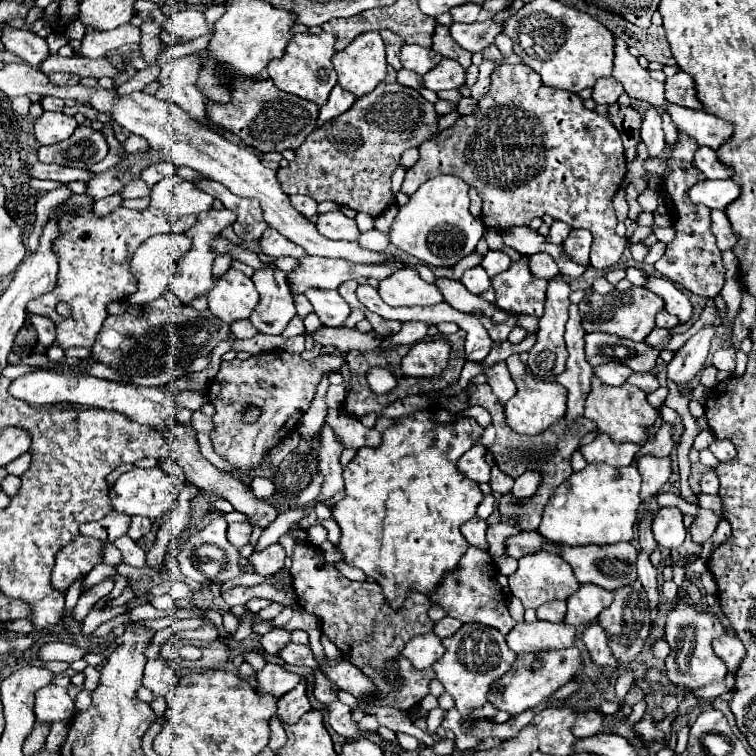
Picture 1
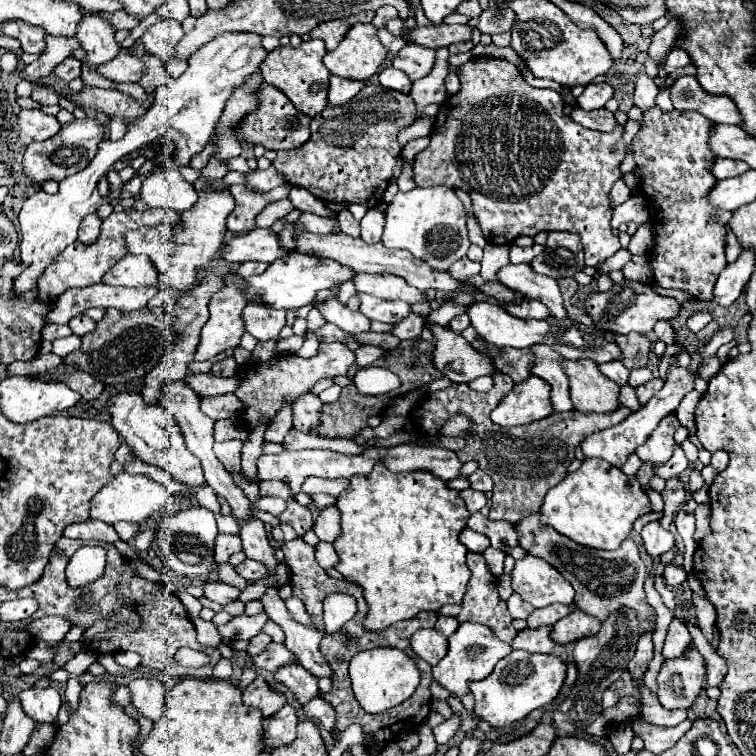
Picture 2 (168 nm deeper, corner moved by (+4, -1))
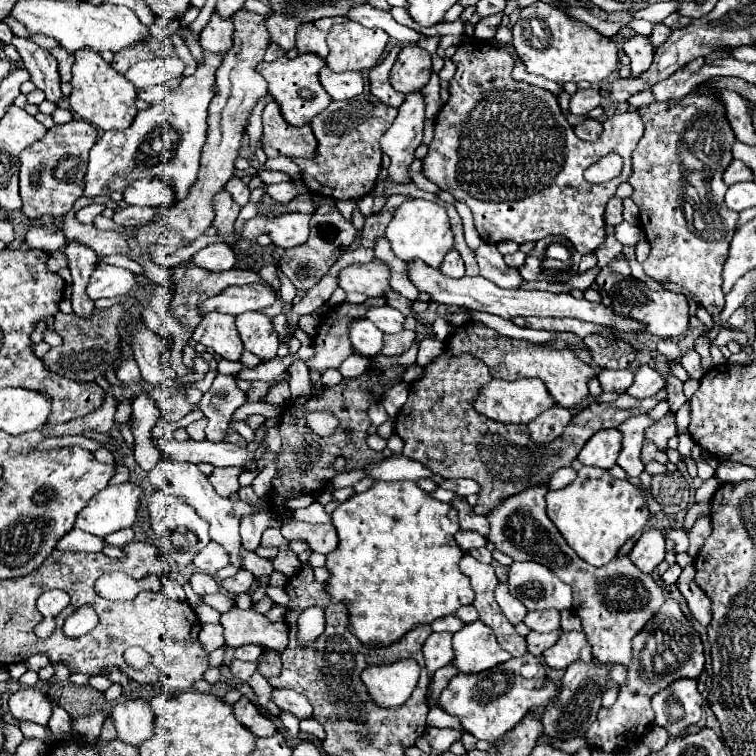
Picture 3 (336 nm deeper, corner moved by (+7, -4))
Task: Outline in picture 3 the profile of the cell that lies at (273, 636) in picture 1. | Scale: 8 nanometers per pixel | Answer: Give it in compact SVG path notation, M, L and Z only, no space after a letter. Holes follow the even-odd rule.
M243 645L243 647L235 649L235 657L241 661L257 661L261 653L263 653L263 649L259 645Z

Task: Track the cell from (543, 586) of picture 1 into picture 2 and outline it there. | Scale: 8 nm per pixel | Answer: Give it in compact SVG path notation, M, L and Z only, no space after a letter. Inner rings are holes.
M526 556L518 560L510 576L512 590L534 608L544 608L556 602L574 602L574 588L570 586L570 582L542 558Z

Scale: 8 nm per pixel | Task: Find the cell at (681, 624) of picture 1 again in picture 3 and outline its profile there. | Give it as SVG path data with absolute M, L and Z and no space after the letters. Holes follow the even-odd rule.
M675 681L653 697L655 725L667 729L669 737L685 737L687 727L697 725L701 719L703 697L697 691L697 681Z

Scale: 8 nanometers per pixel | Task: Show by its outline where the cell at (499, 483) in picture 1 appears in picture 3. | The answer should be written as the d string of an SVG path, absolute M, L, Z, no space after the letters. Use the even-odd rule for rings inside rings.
M457 479L457 481L443 481L441 483L443 489L449 489L461 497L467 497L467 495L473 495L473 493L479 493L479 485L475 481L469 481L469 479Z

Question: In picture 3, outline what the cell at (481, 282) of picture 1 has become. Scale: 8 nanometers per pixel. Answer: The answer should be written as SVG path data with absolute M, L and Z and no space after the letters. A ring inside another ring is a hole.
M451 249L451 251L445 255L445 259L443 259L443 263L441 263L441 273L445 273L447 277L453 277L453 279L465 275L465 263L463 263L461 255L459 255L455 249Z

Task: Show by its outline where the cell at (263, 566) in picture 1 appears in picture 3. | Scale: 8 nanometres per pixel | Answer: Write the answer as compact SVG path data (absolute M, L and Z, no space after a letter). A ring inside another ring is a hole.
M243 569L243 571L239 571L235 577L229 577L229 579L225 579L225 581L221 581L221 587L229 593L229 595L239 595L239 593L247 593L249 591L249 587L251 587L251 583L253 583L253 573L251 571L247 571L247 569Z

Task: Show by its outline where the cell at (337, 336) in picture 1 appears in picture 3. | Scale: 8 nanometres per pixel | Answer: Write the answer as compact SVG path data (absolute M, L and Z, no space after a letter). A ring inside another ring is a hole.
M405 329L405 331L401 331L401 333L393 335L393 337L385 337L385 345L383 345L381 353L383 355L401 355L413 345L415 337L417 337L417 333L409 331L409 329Z

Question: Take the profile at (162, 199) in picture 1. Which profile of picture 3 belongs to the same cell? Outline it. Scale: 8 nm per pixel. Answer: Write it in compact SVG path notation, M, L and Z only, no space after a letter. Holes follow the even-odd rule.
M137 179L129 183L123 189L123 199L129 205L141 205L141 207L161 207L169 201L173 201L173 191L167 185L161 185L161 181L153 179Z

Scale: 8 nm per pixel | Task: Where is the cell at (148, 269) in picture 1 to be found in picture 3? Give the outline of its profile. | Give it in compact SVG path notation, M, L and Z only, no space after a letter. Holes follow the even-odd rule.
M97 265L91 273L91 281L85 289L87 297L91 301L103 299L103 297L119 297L127 295L129 289L135 285L135 275L127 269L111 267L111 265Z

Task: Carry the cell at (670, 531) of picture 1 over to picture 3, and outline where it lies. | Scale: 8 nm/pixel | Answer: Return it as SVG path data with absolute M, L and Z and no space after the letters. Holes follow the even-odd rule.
M657 529L645 531L635 547L629 553L633 565L637 565L643 573L653 573L653 569L665 559L665 537Z

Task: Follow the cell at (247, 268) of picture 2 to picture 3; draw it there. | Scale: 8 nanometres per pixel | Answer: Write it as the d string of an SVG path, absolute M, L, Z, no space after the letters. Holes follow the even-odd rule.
M265 265L265 267L259 271L259 275L261 275L269 285L281 289L281 279L277 277L277 267L275 267L275 265Z

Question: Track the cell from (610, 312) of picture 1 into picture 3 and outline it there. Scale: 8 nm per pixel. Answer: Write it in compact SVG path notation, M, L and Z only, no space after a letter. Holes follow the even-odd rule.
M619 279L613 281L611 287L611 305L621 315L629 315L637 321L645 321L649 325L649 333L659 337L677 337L689 329L689 301L685 295L677 295L671 291L653 291L643 281L637 279Z

